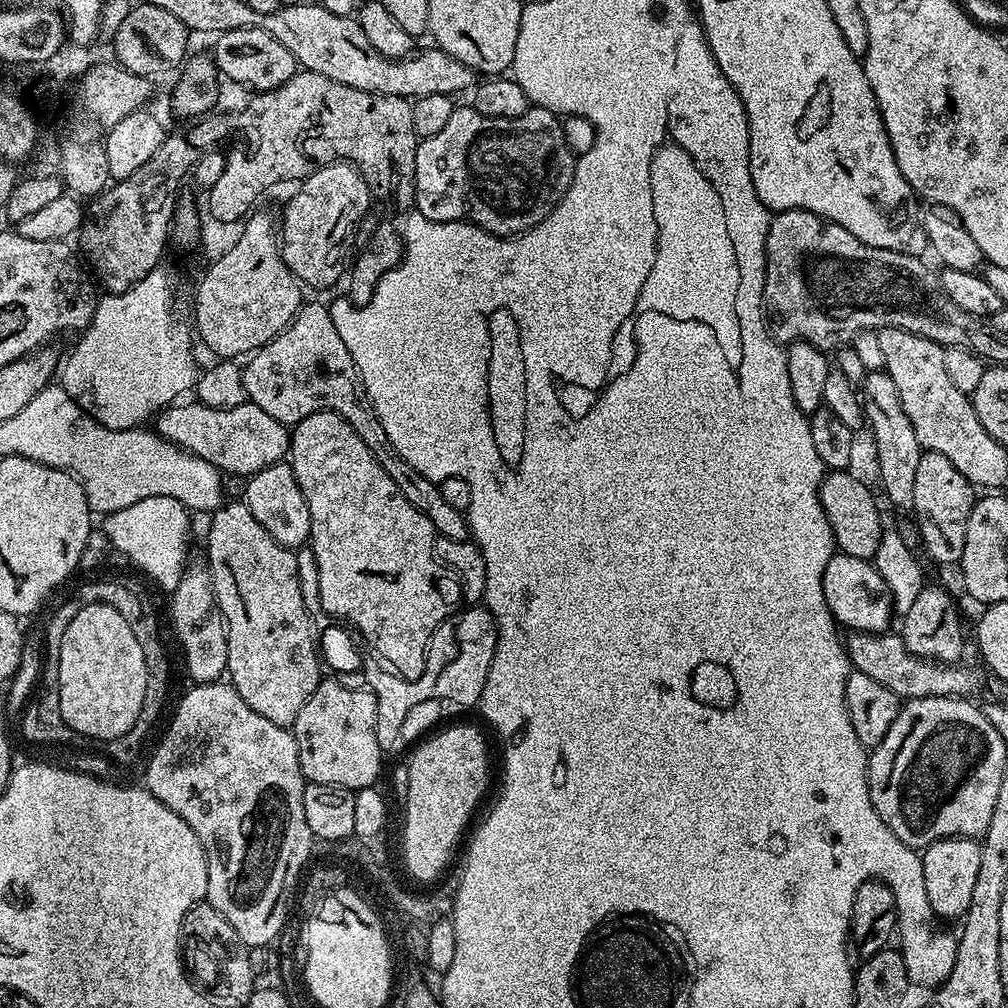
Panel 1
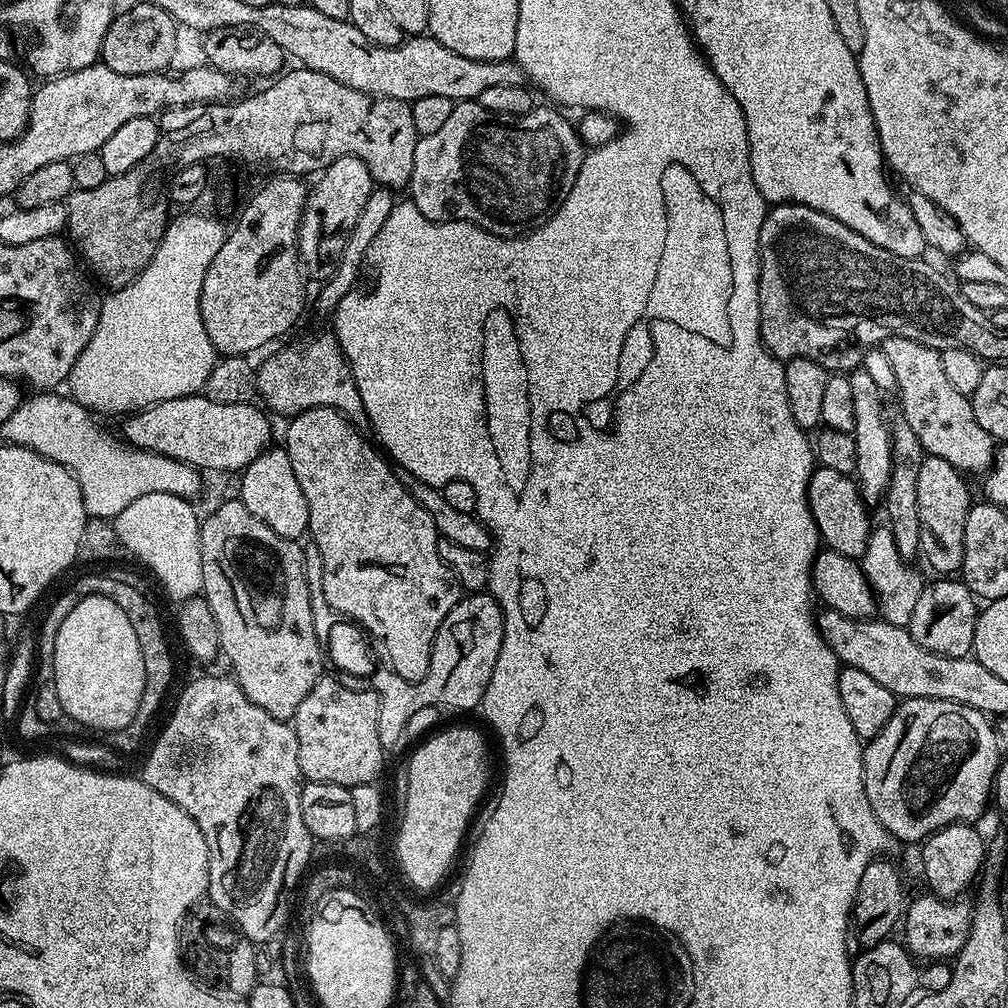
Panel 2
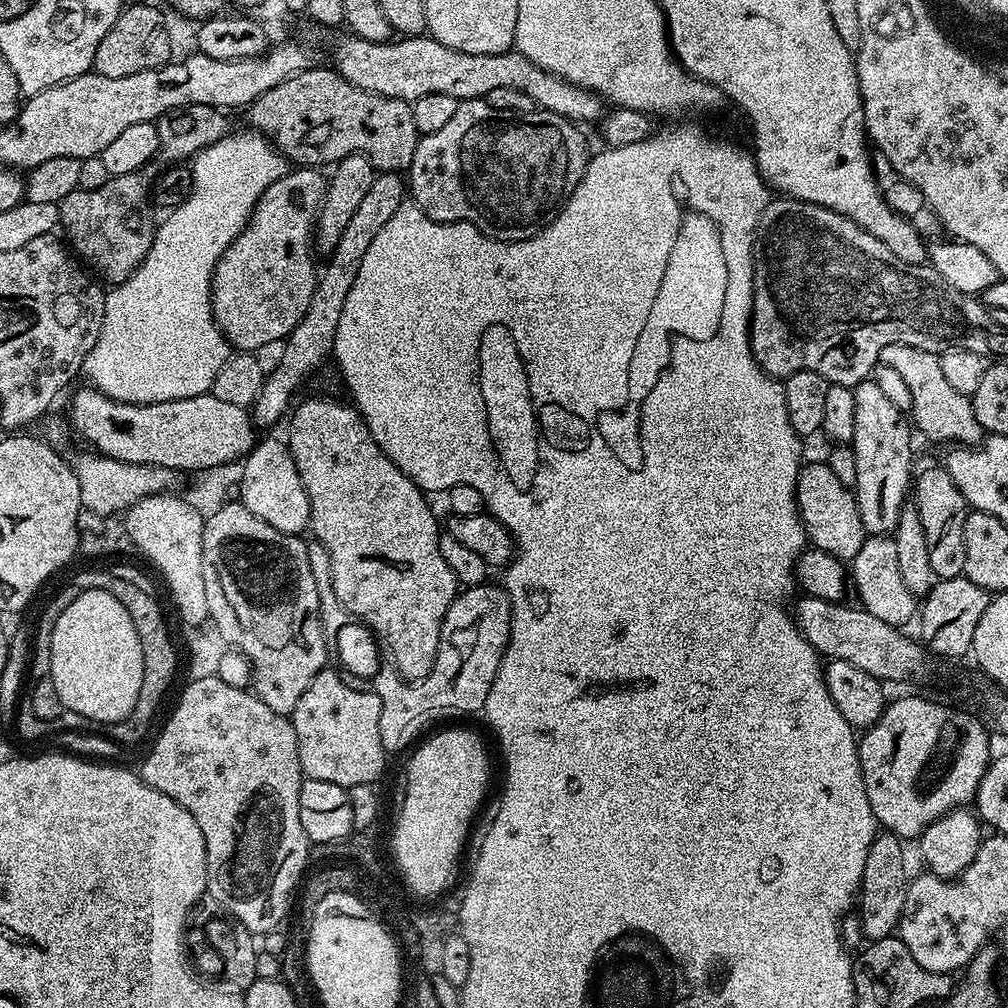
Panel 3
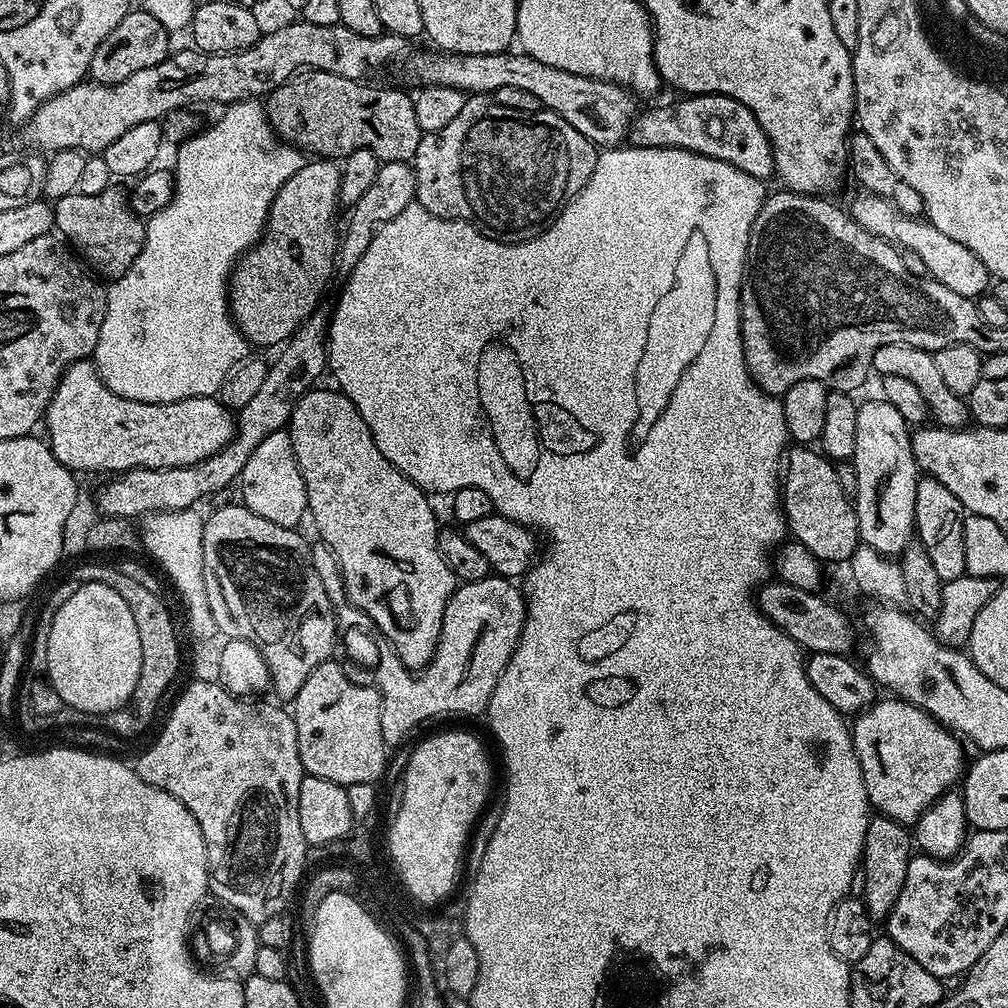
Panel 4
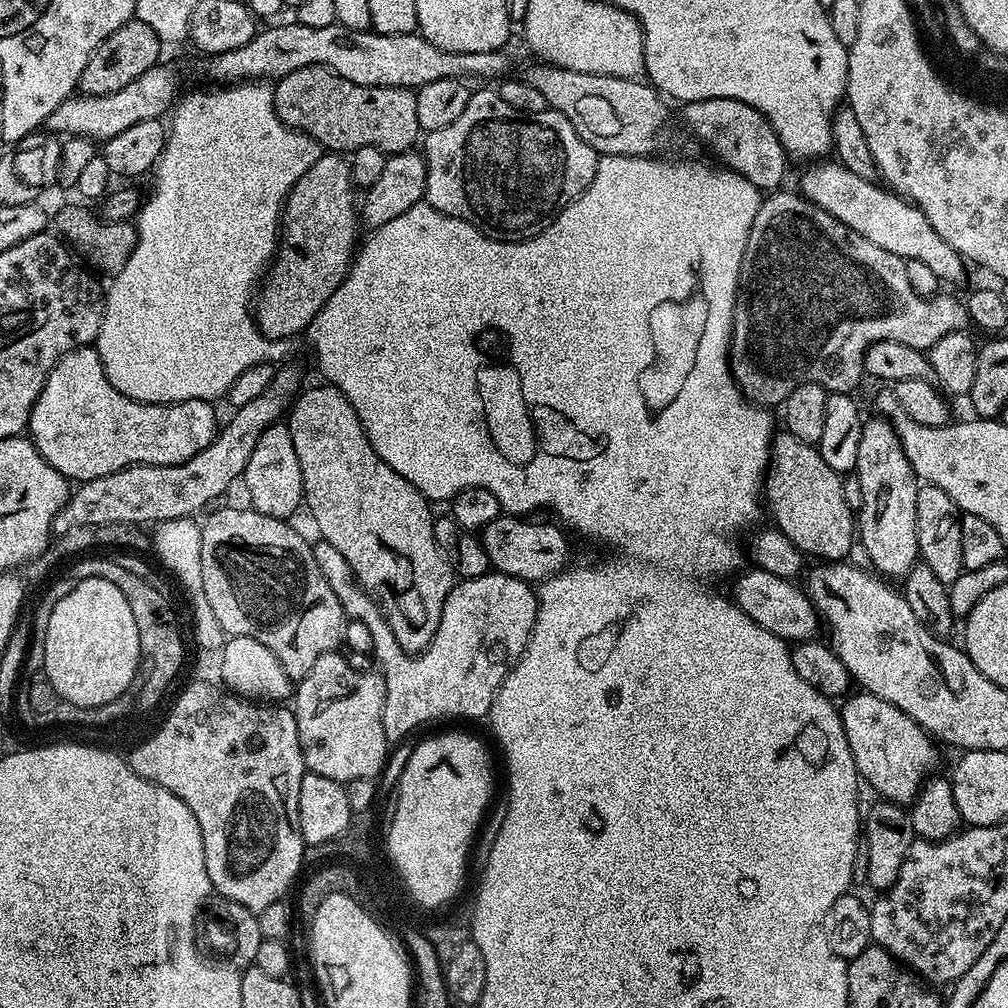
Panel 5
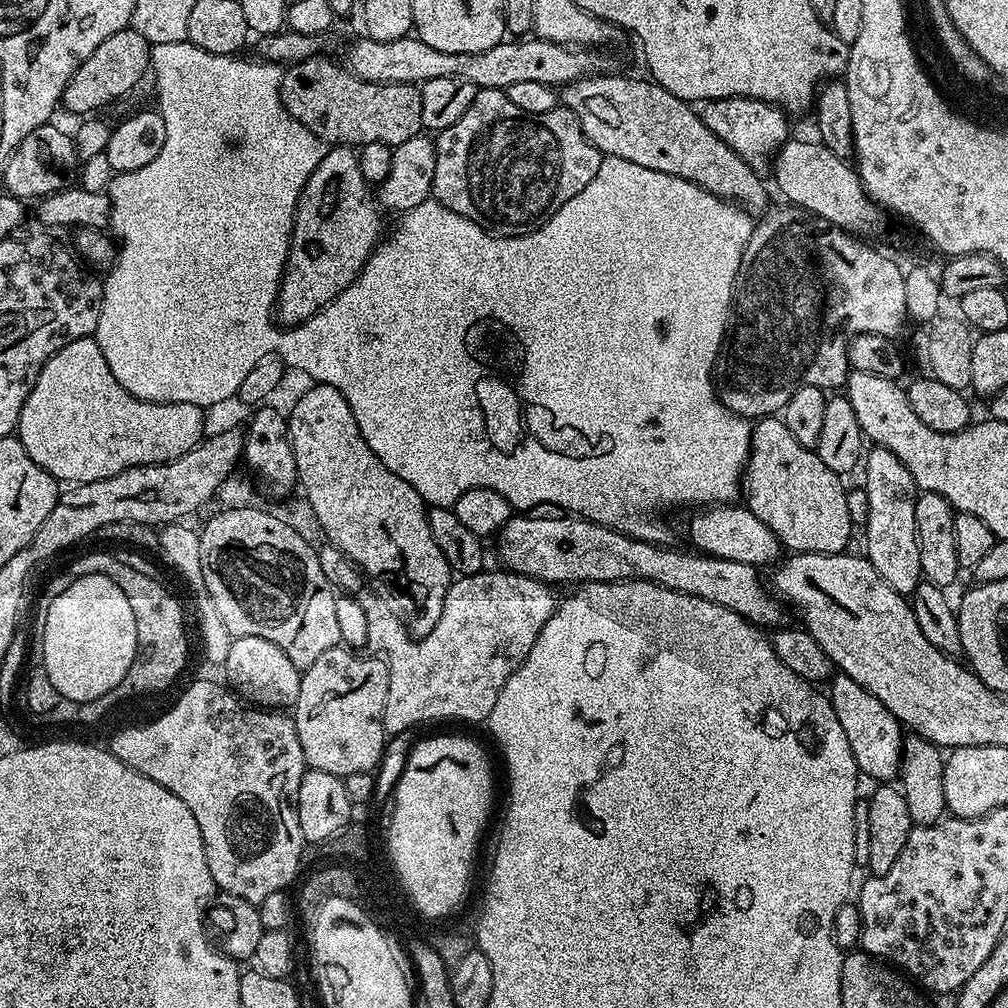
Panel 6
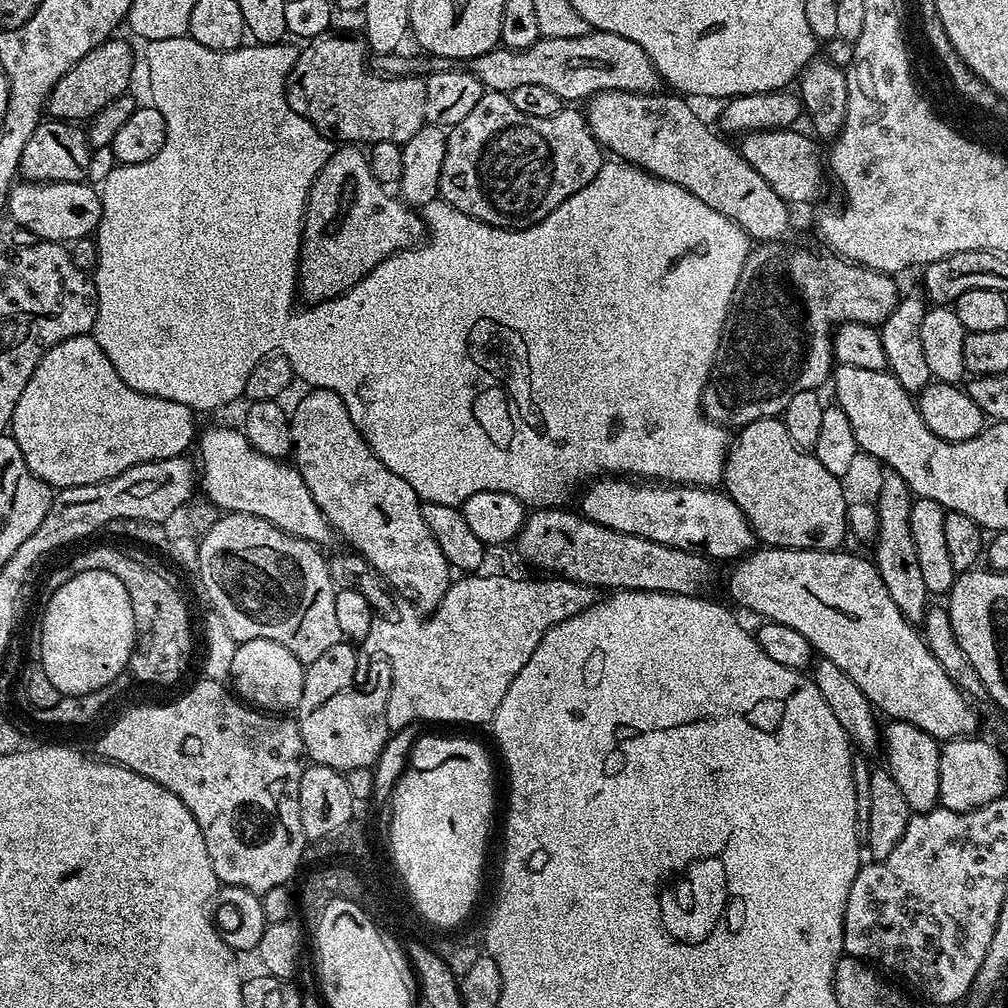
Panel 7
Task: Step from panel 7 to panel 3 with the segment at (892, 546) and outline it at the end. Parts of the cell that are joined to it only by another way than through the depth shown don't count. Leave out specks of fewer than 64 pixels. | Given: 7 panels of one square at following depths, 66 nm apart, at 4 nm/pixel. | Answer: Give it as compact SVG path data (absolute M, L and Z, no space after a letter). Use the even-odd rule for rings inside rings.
M875 379L863 380L852 389L852 393L854 394L854 438L850 442L850 447L854 452L857 467L857 484L854 491L858 502L858 514L862 514L862 526L868 536L887 536L895 532L898 526L898 514L910 496L910 485L914 480L914 468L912 472L914 432L910 427L909 417L900 412L898 406L892 405L887 400L886 394L876 384Z

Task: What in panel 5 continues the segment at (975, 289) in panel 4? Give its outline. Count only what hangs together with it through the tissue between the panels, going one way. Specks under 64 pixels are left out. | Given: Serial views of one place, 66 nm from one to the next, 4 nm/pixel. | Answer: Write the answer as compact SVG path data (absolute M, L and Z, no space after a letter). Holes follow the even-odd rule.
M812 162L800 176L799 195L816 204L826 214L838 218L850 230L862 234L862 238L870 238L874 246L882 246L882 250L890 250L890 254L899 256L905 261L917 260L924 263L929 270L934 270L936 277L945 285L960 284L964 280L964 257L939 236L930 226L926 214L915 204L896 195L876 180L858 178L858 174L846 170L838 162Z

